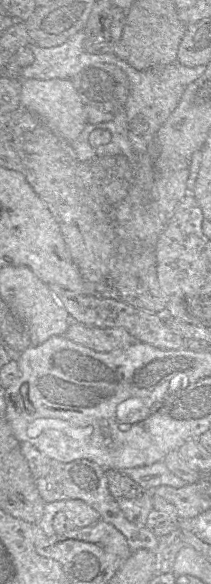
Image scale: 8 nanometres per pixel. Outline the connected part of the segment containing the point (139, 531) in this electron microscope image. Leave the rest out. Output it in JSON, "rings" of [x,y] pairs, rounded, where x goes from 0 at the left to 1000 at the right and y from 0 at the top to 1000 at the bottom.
{"rings":[[[100,757],[95,767],[133,793],[180,842],[218,863],[336,854],[384,856],[450,872],[474,880],[479,890],[536,899],[597,920],[626,947],[664,940],[739,943],[749,926],[735,916],[692,901],[640,899],[592,887],[555,856],[512,837],[498,801],[408,786],[289,793],[213,781],[128,757]]]}

